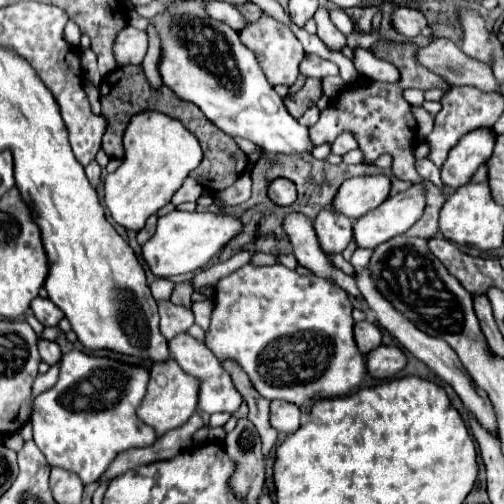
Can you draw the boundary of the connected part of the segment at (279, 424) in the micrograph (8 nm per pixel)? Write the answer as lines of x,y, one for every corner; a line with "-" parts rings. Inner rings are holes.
273,400
271,402
271,426
279,432
293,434
301,426
301,410
295,404
289,404
285,400

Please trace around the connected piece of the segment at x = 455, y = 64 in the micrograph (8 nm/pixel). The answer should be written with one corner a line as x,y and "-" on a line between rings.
435,38
429,46
421,48
419,60
423,66
431,68
431,72
443,76
443,80
447,80
451,86
469,84
483,92
499,90
491,68
463,54
463,50
447,38

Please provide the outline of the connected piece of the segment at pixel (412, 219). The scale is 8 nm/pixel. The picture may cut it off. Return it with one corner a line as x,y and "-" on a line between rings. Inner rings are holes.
411,186
407,192
389,196
381,206
353,222
353,238
359,248
375,248
391,236
407,232
423,214
423,188

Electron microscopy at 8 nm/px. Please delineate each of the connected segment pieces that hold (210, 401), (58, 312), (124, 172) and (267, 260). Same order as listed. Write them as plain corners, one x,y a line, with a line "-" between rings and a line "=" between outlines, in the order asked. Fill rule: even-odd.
183,332
183,334
175,336
173,340
169,340
169,350
187,374
197,376
201,380
201,388
199,388
199,408
201,410
205,410
207,414
215,414
215,412
231,412
233,414
241,406
243,398
235,390
229,374
223,370
223,366
215,358
215,354
205,344
197,342
195,338
191,338
189,334
=
35,298
31,302
31,310
35,314
35,318
43,324
43,326
55,326
59,324
59,320
63,318
63,310
57,308
49,298
=
141,112
137,116
131,116
123,134
123,148
125,148
125,156
121,166
105,178
105,204
119,226
139,232
151,214
155,214
159,208
171,202
175,190
183,184
189,172
197,168
199,162
203,160
203,150
195,134
191,134
179,120
163,112
=
260,252
255,253
250,260
250,263
254,266
269,266
277,262
279,262
277,256

